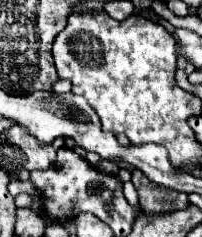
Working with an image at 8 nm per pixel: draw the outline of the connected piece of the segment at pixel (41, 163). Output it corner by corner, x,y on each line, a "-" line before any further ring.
27,134
27,140
23,142
23,146
19,146
19,150
25,154
25,164
23,168
31,170
43,170
49,168
55,162
55,152
63,146
63,138
53,140
51,144
41,144
37,142
33,136

